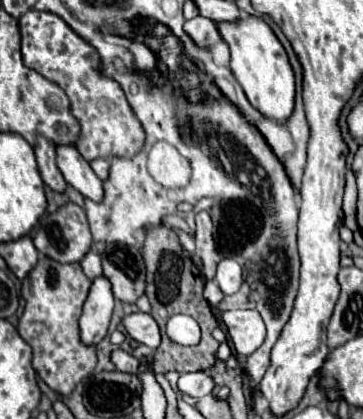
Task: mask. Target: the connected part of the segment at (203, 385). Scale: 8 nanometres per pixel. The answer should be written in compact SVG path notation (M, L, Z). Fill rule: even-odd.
M188 372L188 374L182 374L178 380L178 388L184 394L194 396L194 398L210 394L214 390L214 386L216 386L216 382L210 376L210 372Z

